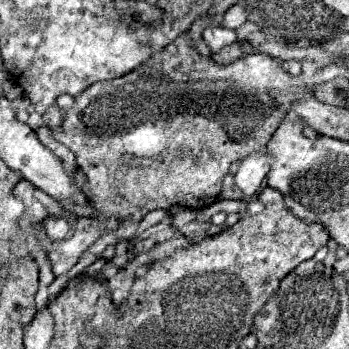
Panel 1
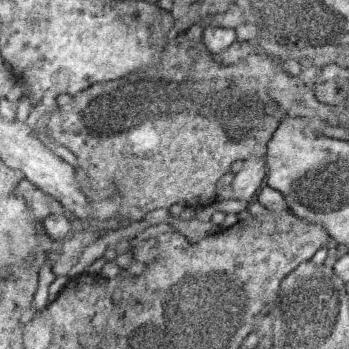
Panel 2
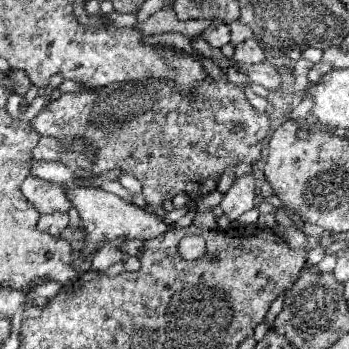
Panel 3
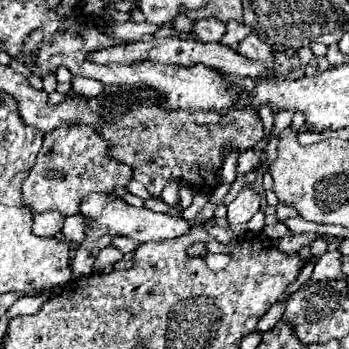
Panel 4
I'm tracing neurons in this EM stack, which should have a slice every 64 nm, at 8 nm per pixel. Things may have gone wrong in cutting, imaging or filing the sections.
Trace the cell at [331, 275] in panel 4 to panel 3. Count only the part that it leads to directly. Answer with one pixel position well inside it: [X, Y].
[328, 265]

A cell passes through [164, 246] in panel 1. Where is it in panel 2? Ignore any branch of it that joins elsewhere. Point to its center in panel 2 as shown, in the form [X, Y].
[147, 252]

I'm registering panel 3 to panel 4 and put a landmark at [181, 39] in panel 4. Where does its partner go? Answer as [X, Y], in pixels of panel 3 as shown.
[182, 42]

